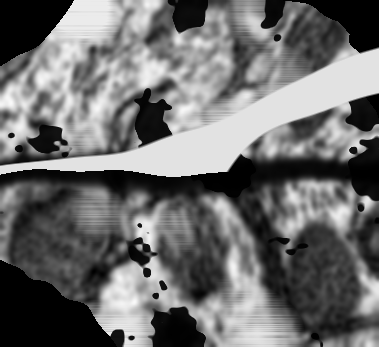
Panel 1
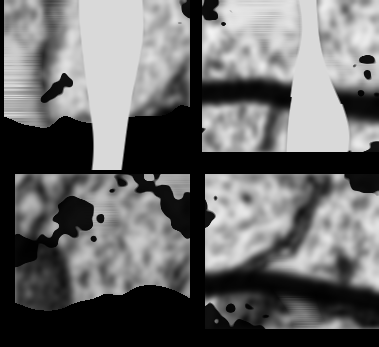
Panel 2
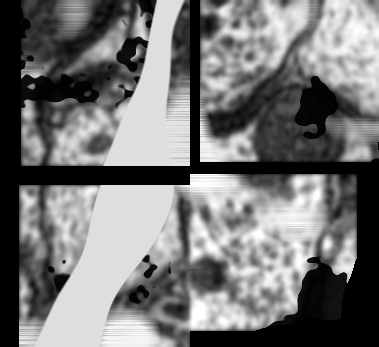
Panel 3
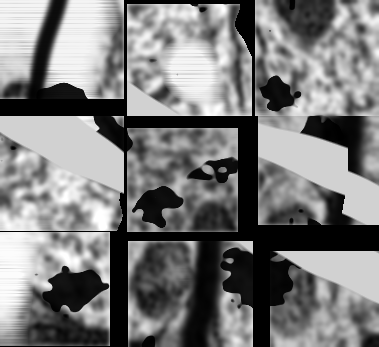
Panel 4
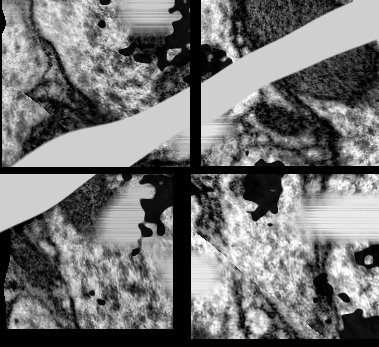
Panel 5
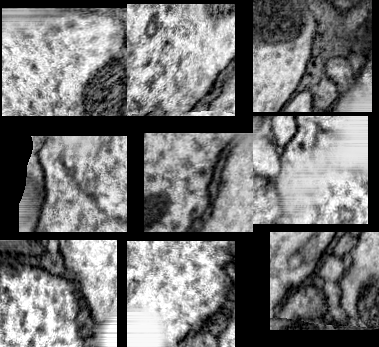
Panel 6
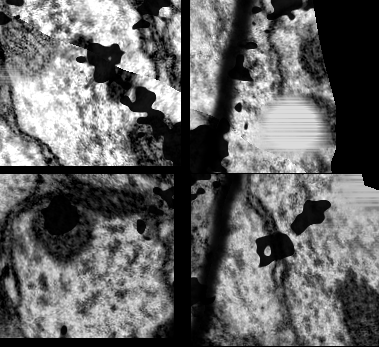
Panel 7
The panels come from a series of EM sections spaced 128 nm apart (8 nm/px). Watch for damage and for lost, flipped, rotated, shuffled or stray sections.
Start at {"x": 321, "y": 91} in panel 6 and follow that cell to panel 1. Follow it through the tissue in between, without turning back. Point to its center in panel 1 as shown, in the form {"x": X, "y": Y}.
{"x": 257, "y": 68}

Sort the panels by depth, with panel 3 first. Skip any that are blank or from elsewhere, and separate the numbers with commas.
3, 5, 1, 4, 7, 2, 6

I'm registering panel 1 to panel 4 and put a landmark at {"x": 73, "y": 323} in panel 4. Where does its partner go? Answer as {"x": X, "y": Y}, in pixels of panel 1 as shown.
{"x": 285, "y": 285}

